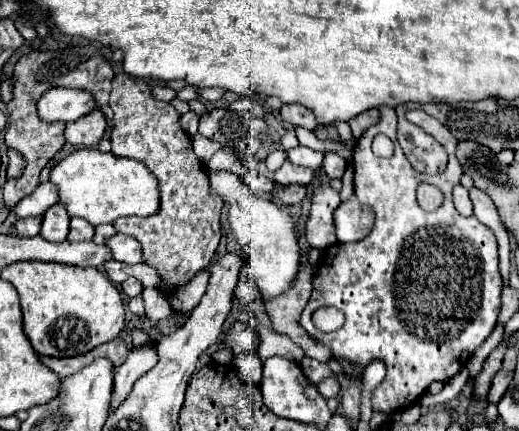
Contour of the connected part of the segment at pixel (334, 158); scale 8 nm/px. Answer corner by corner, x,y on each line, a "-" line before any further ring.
331,152
331,154
325,154
325,160
323,160
323,170
329,178
343,178
345,174
345,158
341,158
339,154

